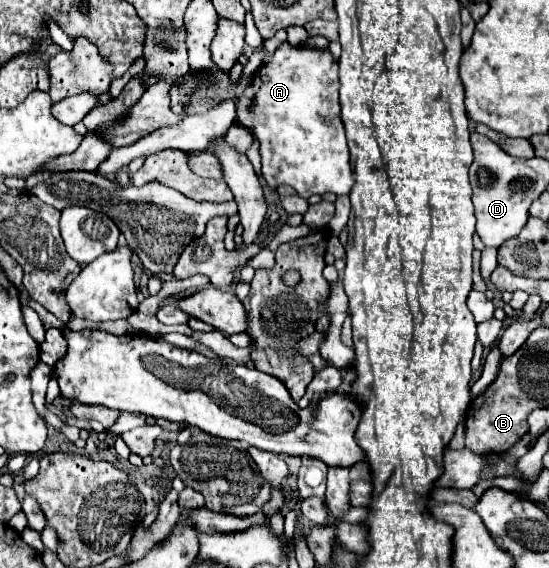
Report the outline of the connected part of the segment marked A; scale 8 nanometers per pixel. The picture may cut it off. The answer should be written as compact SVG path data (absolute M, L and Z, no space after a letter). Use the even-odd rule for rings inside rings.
M283 41L271 59L263 63L257 71L251 73L249 79L245 79L243 95L237 95L237 87L241 85L241 77L231 83L229 73L221 73L221 69L213 69L213 89L199 87L197 91L191 91L191 73L187 73L185 81L175 81L175 87L171 87L171 105L173 111L181 111L183 117L189 113L207 113L213 105L231 99L237 107L235 123L245 127L253 139L259 143L259 155L263 163L263 177L269 187L289 185L297 191L299 197L307 199L311 193L323 195L323 193L335 193L335 195L349 195L353 187L353 175L351 175L351 163L349 163L349 149L345 139L345 129L341 123L341 107L339 107L339 63L331 55L329 49L309 49L309 47L293 47L287 41ZM217 93L211 101L207 101L209 95Z

